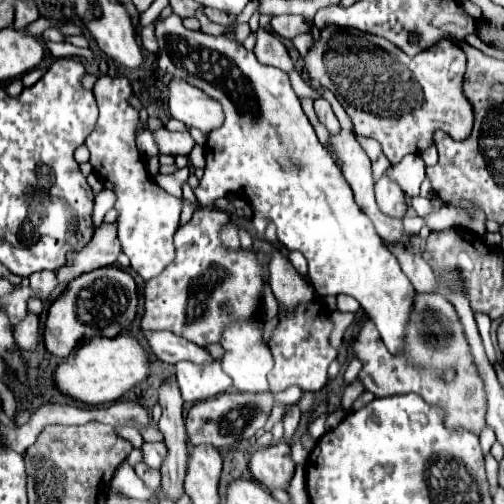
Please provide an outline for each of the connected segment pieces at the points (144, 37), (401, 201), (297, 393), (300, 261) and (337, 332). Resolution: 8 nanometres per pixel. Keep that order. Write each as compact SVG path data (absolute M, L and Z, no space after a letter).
M153 24L141 28L141 42L143 42L143 48L145 48L147 52L157 54L159 48L157 48L157 40L155 40L155 34L153 34Z
M383 176L377 184L375 184L375 200L379 204L379 210L385 216L395 216L395 218L403 218L407 204L405 204L405 194L401 192L401 188L391 182L387 176Z
M289 388L285 392L277 392L275 394L275 404L283 404L283 406L291 406L297 404L301 398L301 390L299 388Z
M290 251L288 254L290 262L293 264L295 269L302 275L307 274L308 272L308 263L306 258L297 251Z
M335 310L335 312L329 312L329 320L333 322L333 330L331 330L331 334L329 334L329 344L331 344L333 348L339 348L341 338L343 338L343 332L345 332L347 326L353 322L353 314Z

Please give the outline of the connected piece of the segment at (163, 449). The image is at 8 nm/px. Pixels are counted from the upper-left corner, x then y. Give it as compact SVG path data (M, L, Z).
M145 442L143 444L143 454L145 454L145 464L159 470L163 460L167 458L167 446L161 444L161 442Z

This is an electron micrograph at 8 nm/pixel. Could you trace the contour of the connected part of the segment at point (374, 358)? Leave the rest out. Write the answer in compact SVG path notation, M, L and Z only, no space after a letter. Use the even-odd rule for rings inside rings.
M415 292L415 312L411 312L411 324L407 324L407 350L411 352L411 360L387 352L385 344L379 340L377 328L371 324L371 320L365 320L351 348L353 356L363 362L359 372L363 388L377 398L415 392L427 400L427 404L439 406L445 412L447 428L463 428L479 436L479 432L485 428L487 410L483 380L479 380L475 364L471 364L471 352L467 352L467 338L463 336L455 308L451 308L451 302L447 302L441 292ZM443 368L455 368L455 380L443 380Z

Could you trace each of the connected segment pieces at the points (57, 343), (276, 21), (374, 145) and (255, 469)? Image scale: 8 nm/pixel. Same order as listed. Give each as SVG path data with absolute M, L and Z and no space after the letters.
M121 268L91 270L75 278L49 306L43 330L43 344L49 354L65 358L77 344L93 336L115 338L121 332L129 330L131 322L137 316L137 304L137 286L127 272L123 272Z
M275 16L269 22L269 28L273 28L275 34L279 34L281 38L287 38L287 40L291 40L299 34L311 32L311 26L303 16Z
M359 138L359 144L365 148L367 156L375 162L379 156L381 156L381 144L377 140L371 140L371 138Z
M279 442L267 448L255 450L247 462L247 468L261 486L269 490L277 488L287 492L291 476L295 472L295 464L289 456L289 444Z

